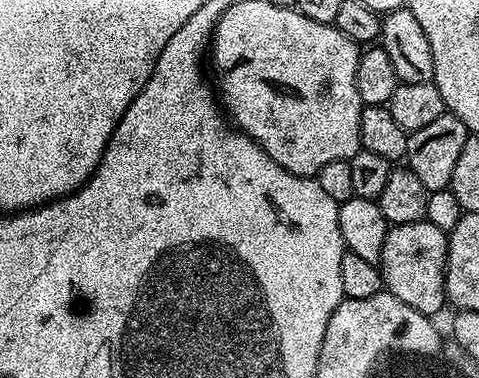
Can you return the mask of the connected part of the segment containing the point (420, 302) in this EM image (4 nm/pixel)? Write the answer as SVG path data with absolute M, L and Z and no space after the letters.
M427 220L414 224L398 224L391 227L382 244L382 256L378 263L380 277L384 280L384 290L398 296L402 304L410 304L418 312L436 316L440 309L445 309L444 273L448 263L448 234L442 228L434 228Z

